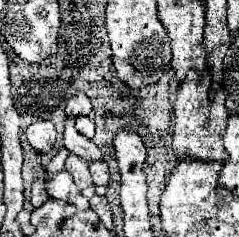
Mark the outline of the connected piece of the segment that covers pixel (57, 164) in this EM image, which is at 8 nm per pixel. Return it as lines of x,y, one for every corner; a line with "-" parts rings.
63,147
63,149
59,149
59,153
49,161
49,165
47,165
47,177
53,173
53,171
61,171
63,169
63,163
65,163
65,159
69,157
69,151

